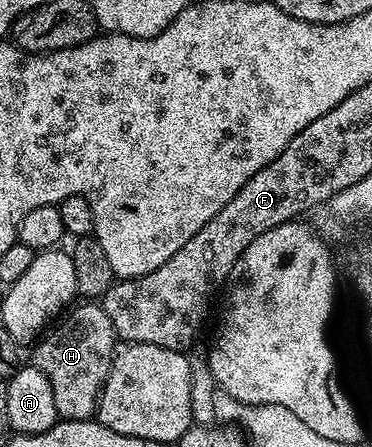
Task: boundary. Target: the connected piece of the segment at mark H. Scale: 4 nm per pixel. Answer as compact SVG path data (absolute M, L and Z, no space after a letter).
M78 304L64 318L66 321L62 325L54 324L32 346L31 364L43 371L47 379L51 379L55 411L58 418L66 421L87 421L96 414L97 400L101 397L101 388L113 366L113 354L119 341L111 327L111 319L107 319L107 311L103 311L100 304L81 304L85 305Z

